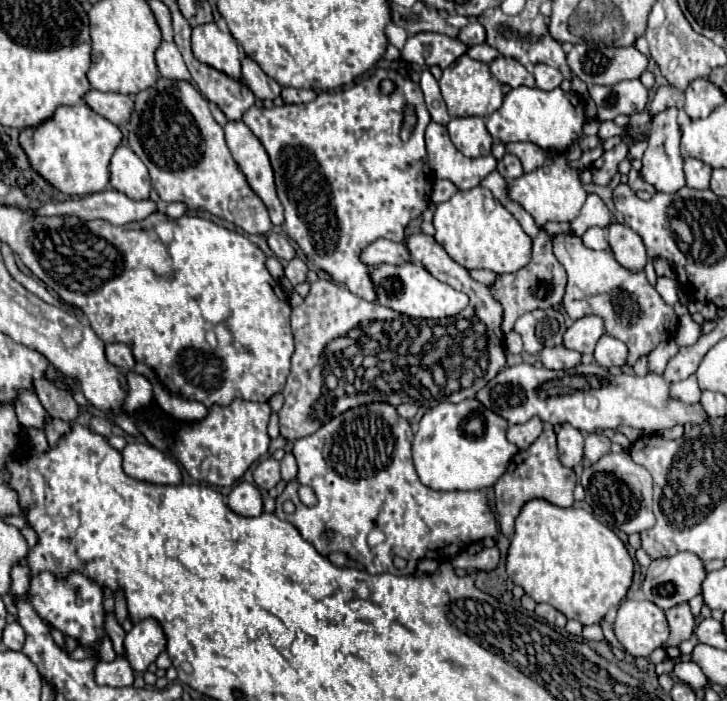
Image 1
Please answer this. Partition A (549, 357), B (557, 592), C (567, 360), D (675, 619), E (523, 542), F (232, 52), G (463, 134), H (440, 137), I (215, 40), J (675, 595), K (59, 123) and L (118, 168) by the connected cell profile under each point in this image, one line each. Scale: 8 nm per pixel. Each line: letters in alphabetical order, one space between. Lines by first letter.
A C
B E
D
F I
G
H
J
K
L

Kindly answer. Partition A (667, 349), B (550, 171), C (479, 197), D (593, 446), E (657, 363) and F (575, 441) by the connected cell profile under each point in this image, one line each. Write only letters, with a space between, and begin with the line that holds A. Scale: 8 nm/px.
A E
B
C
D
F

